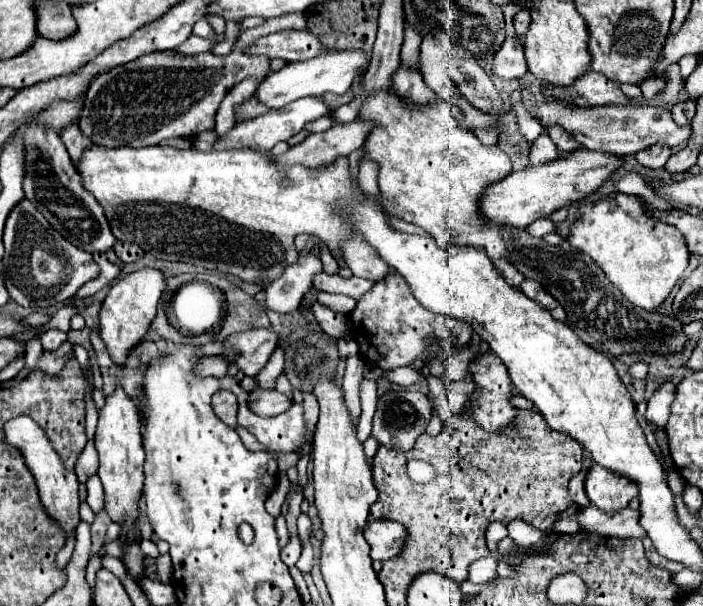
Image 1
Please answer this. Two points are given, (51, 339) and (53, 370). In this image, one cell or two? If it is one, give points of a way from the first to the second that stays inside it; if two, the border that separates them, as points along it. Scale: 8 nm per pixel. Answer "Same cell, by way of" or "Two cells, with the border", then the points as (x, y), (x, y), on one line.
Two cells, with the border (45, 351), (57, 350), (64, 342), (67, 341)

